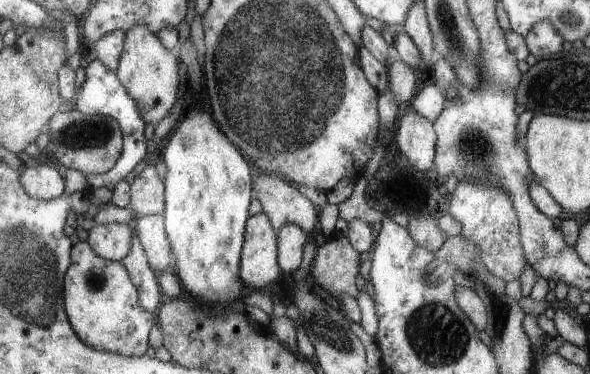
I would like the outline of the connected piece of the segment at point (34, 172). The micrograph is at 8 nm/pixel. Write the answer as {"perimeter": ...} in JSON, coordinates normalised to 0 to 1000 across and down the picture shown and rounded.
{"perimeter":[[[68,439],[47,447],[37,463],[37,487],[46,516],[68,535],[88,535],[110,516],[107,468],[86,441]]]}

